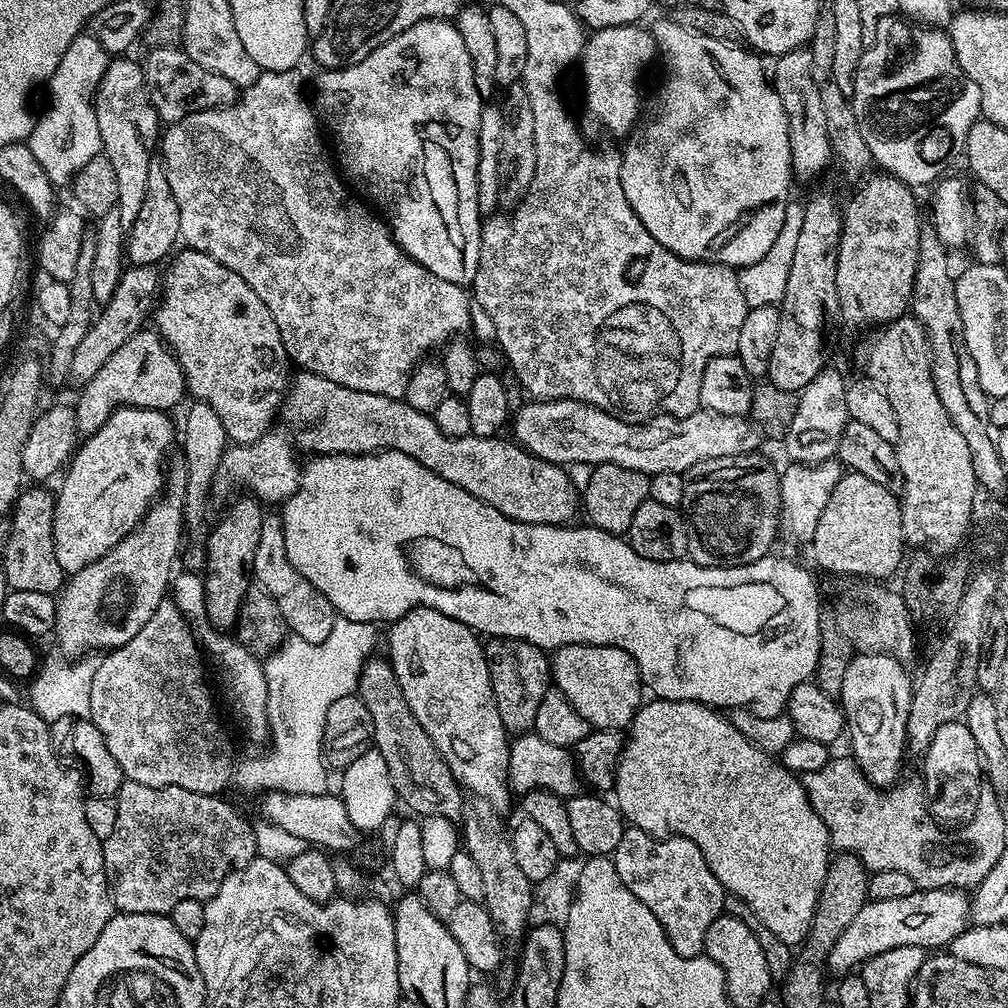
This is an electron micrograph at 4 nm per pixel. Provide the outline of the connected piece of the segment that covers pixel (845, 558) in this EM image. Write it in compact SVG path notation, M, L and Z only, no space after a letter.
M845 471L818 518L810 547L817 564L830 572L846 572L852 576L850 578L867 578L872 582L887 581L887 576L895 572L896 576L906 559L897 493L886 490L886 486L878 486L878 482L862 474Z

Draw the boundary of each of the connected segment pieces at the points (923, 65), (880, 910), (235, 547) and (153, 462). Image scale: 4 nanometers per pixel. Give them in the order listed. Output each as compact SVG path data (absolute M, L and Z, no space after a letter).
M900 14L878 22L874 39L865 47L858 62L850 99L854 118L858 118L858 130L862 130L862 138L866 138L866 146L870 146L873 161L913 190L920 190L923 184L937 183L940 163L951 154L952 148L963 149L970 126L982 116L978 86L974 86L962 66L958 66L947 31L936 26L925 27Z
M921 888L906 898L890 898L887 902L869 900L828 951L827 967L836 974L848 974L870 958L898 946L943 949L940 948L943 944L949 945L967 927L969 903L969 893L959 888Z
M244 494L220 516L216 525L211 525L208 546L204 548L204 605L206 620L217 630L232 630L237 627L242 598L248 593L254 573L254 550L258 546L258 537L262 534L262 522L266 508L256 496Z
M127 406L116 409L112 412L106 422L97 432L91 433L87 437L88 440L77 447L70 463L67 465L66 471L63 473L64 481L60 484L60 492L55 493L56 505L54 506L54 554L58 557L58 566L62 566L62 570L66 574L71 574L82 570L86 566L90 566L90 562L94 562L98 558L102 558L102 554L106 554L114 546L118 546L118 542L122 542L122 538L126 538L126 534L130 534L140 523L140 519L147 514L148 507L153 500L157 499L158 493L164 487L164 478L166 475L166 459L164 460L164 451L172 444L172 420L167 411L159 408L129 408Z

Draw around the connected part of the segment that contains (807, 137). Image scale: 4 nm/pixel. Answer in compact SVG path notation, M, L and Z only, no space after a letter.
M811 47L795 48L775 57L770 68L770 83L775 88L786 110L789 148L792 155L793 177L808 180L816 176L832 160L832 147L826 134L826 118L822 111L822 98L818 98L818 86L814 86L814 58Z

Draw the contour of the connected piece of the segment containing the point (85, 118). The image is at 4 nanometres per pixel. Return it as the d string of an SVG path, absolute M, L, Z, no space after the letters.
M91 34L75 36L66 46L66 54L62 54L62 62L58 62L58 70L49 78L48 105L44 113L32 125L32 133L27 138L28 149L42 170L46 170L46 178L50 178L53 186L71 185L76 171L90 162L90 158L101 155L102 138L96 125L96 91L102 82L102 74L106 74L109 53Z

